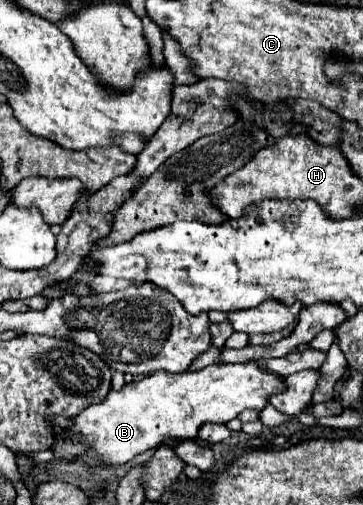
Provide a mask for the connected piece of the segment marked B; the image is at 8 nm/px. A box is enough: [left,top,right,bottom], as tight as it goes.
[55,362,285,464]

